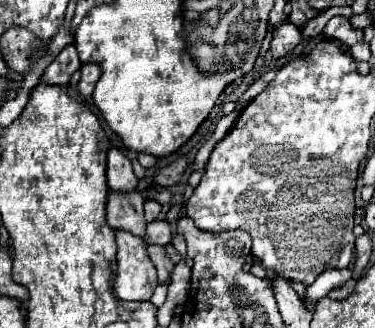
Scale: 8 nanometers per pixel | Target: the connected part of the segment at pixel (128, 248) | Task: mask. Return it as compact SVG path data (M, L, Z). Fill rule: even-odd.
M116 229L116 245L118 269L114 277L114 295L124 301L148 301L158 279L144 241L128 231Z

